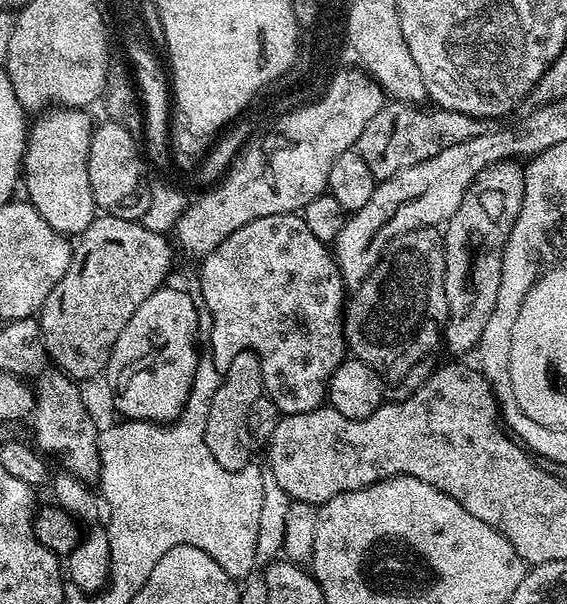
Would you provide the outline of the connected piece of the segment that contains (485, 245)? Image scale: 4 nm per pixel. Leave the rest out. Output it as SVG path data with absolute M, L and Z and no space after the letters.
M503 160L497 164L486 166L474 178L470 190L462 198L462 206L454 210L448 223L443 225L444 238L444 281L446 282L446 302L448 303L448 320L444 324L442 344L452 352L468 352L477 347L482 338L482 330L486 330L486 322L490 322L490 314L496 312L498 302L498 286L502 286L502 262L506 242L514 230L514 222L518 222L518 214L522 210L524 197L524 168L516 160Z

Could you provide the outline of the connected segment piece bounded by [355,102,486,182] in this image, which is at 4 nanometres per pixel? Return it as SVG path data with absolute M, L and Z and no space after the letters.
M388 102L378 110L378 114L374 114L374 118L370 118L370 122L366 122L366 130L362 130L355 150L370 168L374 180L379 182L402 170L410 170L410 166L418 166L418 162L434 158L434 154L442 154L446 146L458 146L458 142L478 138L485 130L485 121L476 116Z

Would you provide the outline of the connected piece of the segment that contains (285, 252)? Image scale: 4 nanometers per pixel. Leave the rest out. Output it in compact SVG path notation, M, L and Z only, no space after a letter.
M283 212L282 214L270 214L270 218L254 218L254 222L246 222L242 230L234 230L226 242L222 242L208 256L203 257L200 268L200 296L204 299L202 308L208 311L212 319L212 329L208 332L208 344L214 366L221 374L243 352L253 352L260 360L260 376L264 380L264 391L272 399L277 413L293 416L299 412L309 412L321 407L325 403L328 394L328 380L334 374L334 370L346 359L346 341L344 339L344 313L346 311L346 285L340 276L336 265L335 255L330 251L329 245L318 242L314 234L310 234L310 226L306 226L303 215L295 212Z

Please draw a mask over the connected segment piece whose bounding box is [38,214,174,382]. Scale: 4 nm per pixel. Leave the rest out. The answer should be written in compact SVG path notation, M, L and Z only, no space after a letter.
M97 215L75 241L66 274L62 274L58 286L50 290L50 298L46 298L38 313L49 361L77 382L92 380L99 372L101 375L108 367L118 336L126 329L134 312L146 298L165 287L167 280L164 279L172 268L172 252L173 241L163 232L148 230L141 221Z

